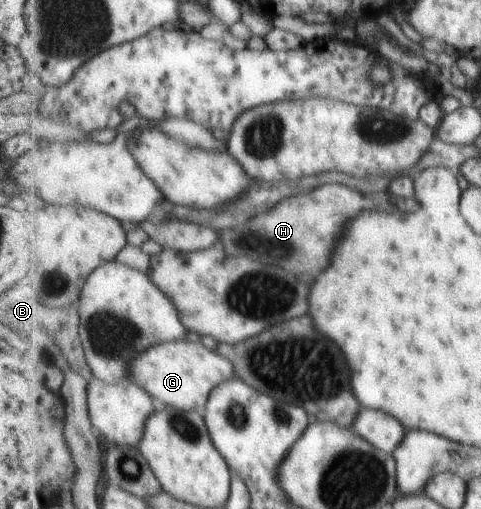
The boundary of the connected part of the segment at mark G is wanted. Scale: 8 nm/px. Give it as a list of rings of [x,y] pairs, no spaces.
[[[183,338],[150,346],[142,354],[136,355],[131,361],[129,371],[131,381],[149,391],[158,406],[174,406],[186,411],[196,410],[203,416],[212,393],[224,382],[231,382],[236,378],[230,360],[207,349],[199,341],[186,341]]]

